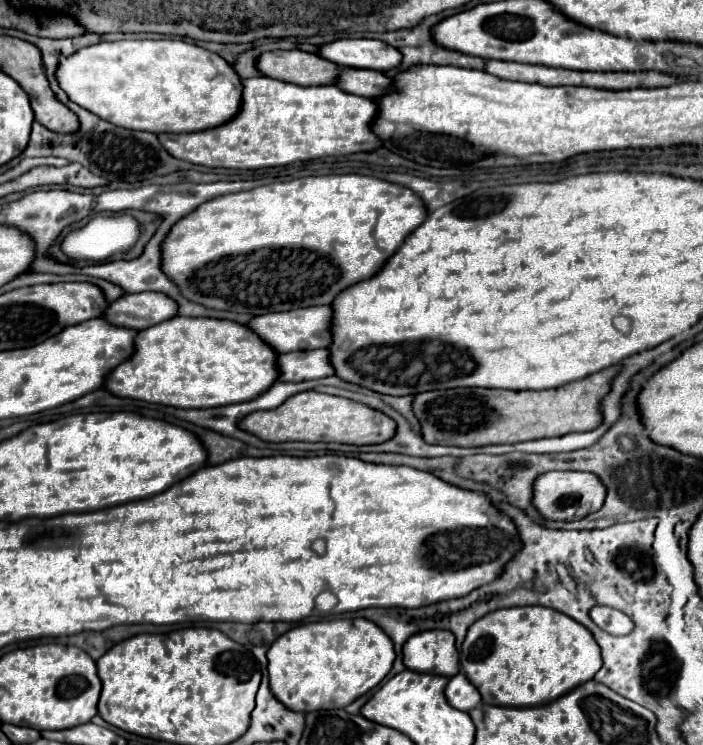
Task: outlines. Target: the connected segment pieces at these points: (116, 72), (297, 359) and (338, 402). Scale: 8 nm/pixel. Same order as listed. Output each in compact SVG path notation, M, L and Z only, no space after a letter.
M130 39L90 45L70 57L62 57L56 77L60 87L74 103L96 113L98 117L104 117L104 121L112 121L112 125L120 125L124 129L140 129L152 133L192 133L224 125L224 121L230 121L240 111L244 89L242 79L234 67L218 53L180 39Z
M326 349L282 353L276 359L276 367L278 367L278 381L308 381L332 375Z
M304 391L288 397L280 407L270 411L254 411L238 421L238 427L250 435L256 435L262 441L282 443L282 441L336 441L336 443L350 443L350 445L374 445L392 439L394 421L374 411L362 403L324 395L316 391Z

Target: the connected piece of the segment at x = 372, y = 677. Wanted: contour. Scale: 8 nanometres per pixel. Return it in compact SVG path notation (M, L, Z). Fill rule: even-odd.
M356 617L356 619L332 619L332 621L314 621L296 625L288 633L280 635L276 643L270 645L266 657L268 657L270 691L274 693L274 697L292 711L310 713L316 709L346 707L360 695L374 689L388 675L396 655L390 637L376 623Z

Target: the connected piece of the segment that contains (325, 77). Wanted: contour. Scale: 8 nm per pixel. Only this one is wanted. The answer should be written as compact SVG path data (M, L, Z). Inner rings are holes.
M270 51L258 59L258 69L272 77L302 87L334 85L340 75L340 67L332 61L304 51Z

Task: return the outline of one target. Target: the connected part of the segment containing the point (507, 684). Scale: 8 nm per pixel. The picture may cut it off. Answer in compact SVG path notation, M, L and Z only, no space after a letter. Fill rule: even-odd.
M510 607L498 609L476 621L462 643L460 665L468 681L482 695L486 705L506 705L506 707L536 707L562 697L564 693L576 689L578 685L590 681L602 665L600 647L594 637L584 629L584 625L544 607Z

